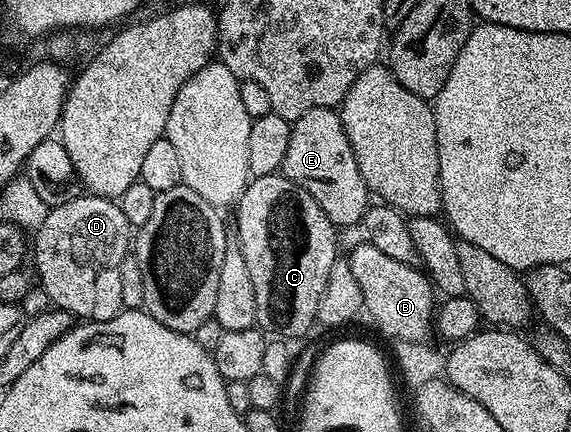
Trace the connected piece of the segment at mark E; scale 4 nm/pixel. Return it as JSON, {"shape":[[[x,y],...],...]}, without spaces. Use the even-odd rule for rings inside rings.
{"shape":[[[332,107],[309,108],[305,116],[295,121],[291,127],[289,148],[285,151],[281,173],[284,178],[293,180],[293,184],[305,188],[305,192],[309,192],[313,200],[317,200],[327,219],[337,228],[358,227],[367,215],[367,184],[362,179],[340,115]]]}

